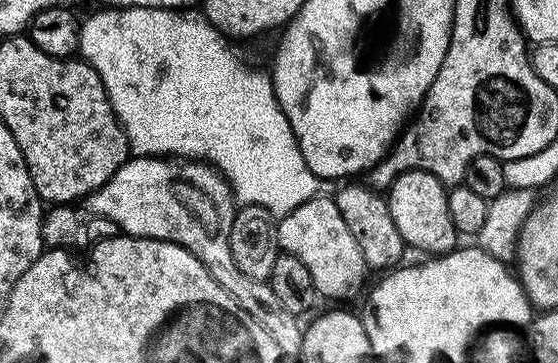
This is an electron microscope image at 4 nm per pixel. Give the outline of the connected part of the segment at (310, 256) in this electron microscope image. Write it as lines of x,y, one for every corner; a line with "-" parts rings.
330,196
310,197
292,213
282,214
278,218
275,234
282,252
305,263
309,279
313,279
313,287
320,298
343,297
362,283
365,266
361,247
357,247
353,231
349,231
345,219
341,219
341,211
337,211
337,203

